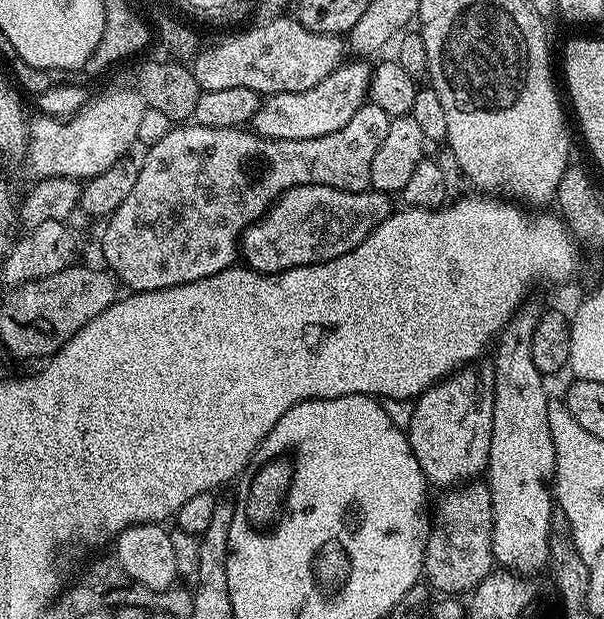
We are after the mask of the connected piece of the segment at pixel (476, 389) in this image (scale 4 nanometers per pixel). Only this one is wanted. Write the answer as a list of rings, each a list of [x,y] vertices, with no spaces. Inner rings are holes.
[[[476,362],[464,364],[457,372],[452,372],[443,380],[438,380],[414,401],[413,418],[405,430],[407,441],[421,466],[423,477],[428,485],[439,487],[439,490],[450,490],[462,486],[487,471],[489,446],[493,434],[493,394],[495,393],[495,369],[490,363]]]

